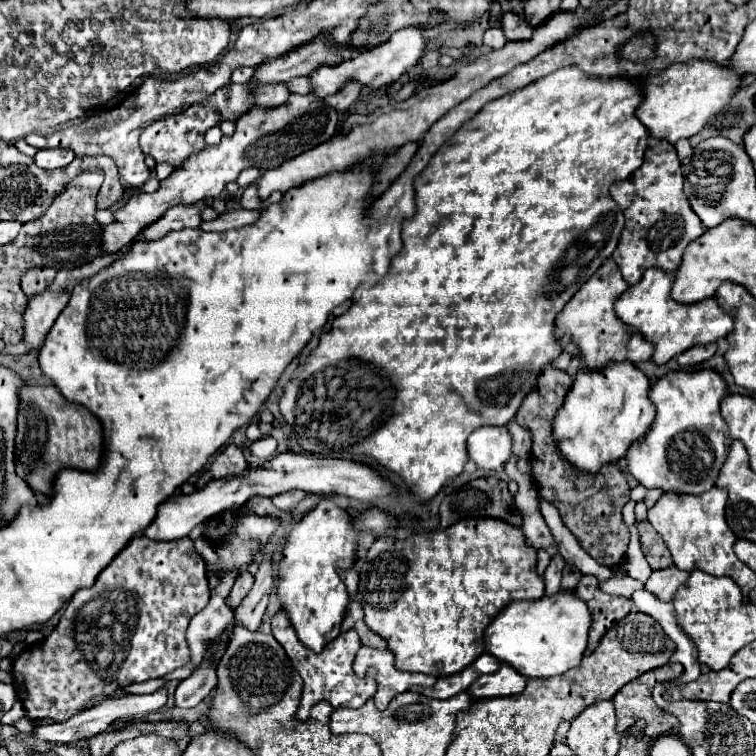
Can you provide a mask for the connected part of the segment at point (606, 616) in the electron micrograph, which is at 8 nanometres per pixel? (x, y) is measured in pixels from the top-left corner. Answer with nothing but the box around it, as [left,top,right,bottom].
[574,577,632,653]

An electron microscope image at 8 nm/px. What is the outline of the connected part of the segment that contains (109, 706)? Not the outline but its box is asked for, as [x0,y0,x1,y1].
[34,687,168,743]

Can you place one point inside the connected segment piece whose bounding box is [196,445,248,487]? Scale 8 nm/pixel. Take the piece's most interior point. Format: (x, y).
(231, 461)

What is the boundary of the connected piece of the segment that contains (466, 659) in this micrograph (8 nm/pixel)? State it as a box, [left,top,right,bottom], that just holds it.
[356,519,544,677]

